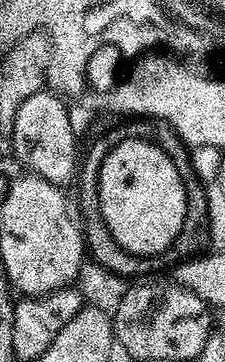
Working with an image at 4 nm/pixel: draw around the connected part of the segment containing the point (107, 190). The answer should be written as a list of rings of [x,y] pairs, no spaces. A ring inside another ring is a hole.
[[[146,138],[119,142],[103,158],[98,200],[103,222],[118,246],[135,256],[153,256],[173,247],[179,238],[190,198],[175,162],[167,158],[160,144]]]

